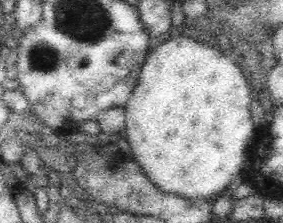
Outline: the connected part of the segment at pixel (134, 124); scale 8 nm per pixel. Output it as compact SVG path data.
M187 31L171 36L147 55L138 82L123 106L132 158L164 193L190 200L227 193L229 182L243 170L251 141L257 136L258 130L251 121L252 99L246 69L230 60L229 55L199 42Z

